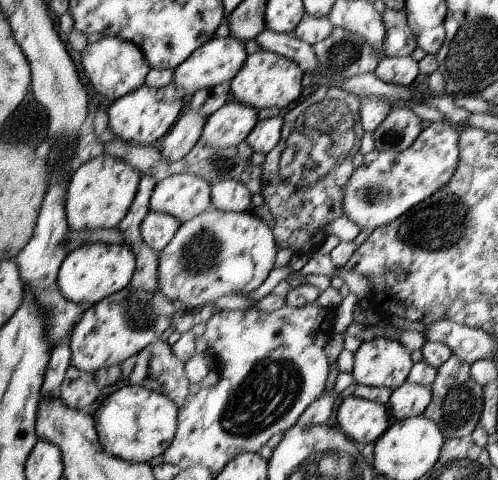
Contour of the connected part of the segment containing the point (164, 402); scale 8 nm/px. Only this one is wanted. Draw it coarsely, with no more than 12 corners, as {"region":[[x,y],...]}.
{"region":[[128,384],[99,408],[110,456],[146,464],[174,440],[179,408]]}

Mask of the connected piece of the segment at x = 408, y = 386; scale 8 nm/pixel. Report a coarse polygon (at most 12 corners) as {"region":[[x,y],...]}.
{"region":[[406,381],[393,389],[393,420],[423,415],[431,387]]}

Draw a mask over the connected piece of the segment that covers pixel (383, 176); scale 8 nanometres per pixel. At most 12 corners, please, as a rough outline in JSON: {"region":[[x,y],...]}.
{"region":[[446,120],[399,153],[364,155],[344,187],[360,231],[438,192],[459,160]]}

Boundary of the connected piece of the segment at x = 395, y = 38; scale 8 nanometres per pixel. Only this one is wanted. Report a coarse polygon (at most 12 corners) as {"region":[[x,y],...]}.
{"region":[[386,9],[386,57],[410,56],[416,37],[405,11]]}

